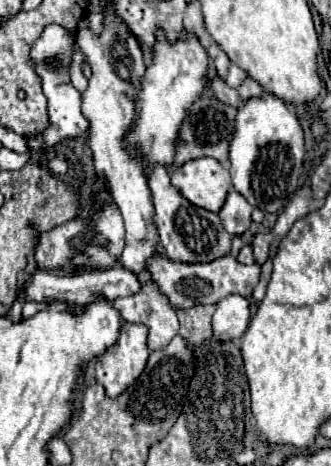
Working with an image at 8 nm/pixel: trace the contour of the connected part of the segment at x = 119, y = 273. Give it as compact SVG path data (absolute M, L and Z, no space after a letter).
M115 266L111 270L105 272L89 272L89 274L77 274L77 276L67 276L67 274L47 274L37 270L31 278L29 278L29 286L27 286L27 300L35 300L35 302L47 302L47 300L69 300L75 304L89 304L93 300L97 300L99 294L103 294L109 300L121 298L121 296L131 296L135 292L139 292L141 282L135 276L135 272L123 268L123 266Z

